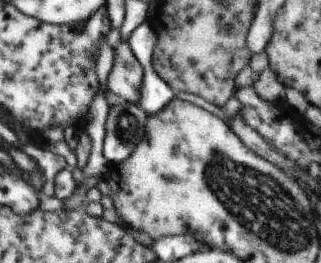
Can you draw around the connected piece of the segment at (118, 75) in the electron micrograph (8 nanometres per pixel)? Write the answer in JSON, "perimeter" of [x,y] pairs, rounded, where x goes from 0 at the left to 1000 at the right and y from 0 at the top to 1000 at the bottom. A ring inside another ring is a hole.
{"perimeter":[[[380,152],[355,194],[352,255],[333,297],[333,327],[380,380],[436,403],[445,319],[449,251],[414,198],[405,160]]]}

